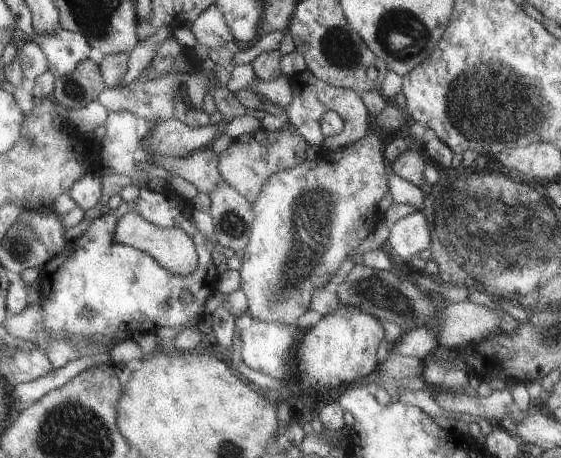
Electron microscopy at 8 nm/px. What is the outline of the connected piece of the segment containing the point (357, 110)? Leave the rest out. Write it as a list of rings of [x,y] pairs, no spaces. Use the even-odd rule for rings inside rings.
[[[299,67],[292,76],[289,76],[288,81],[291,89],[291,98],[288,105],[285,105],[280,110],[286,114],[287,121],[307,144],[319,146],[322,143],[325,136],[320,131],[320,120],[326,110],[334,111],[342,119],[344,141],[346,143],[358,141],[358,139],[366,135],[366,126],[370,122],[370,117],[362,103],[360,93],[350,88],[339,88],[328,85],[316,79],[303,67]]]

